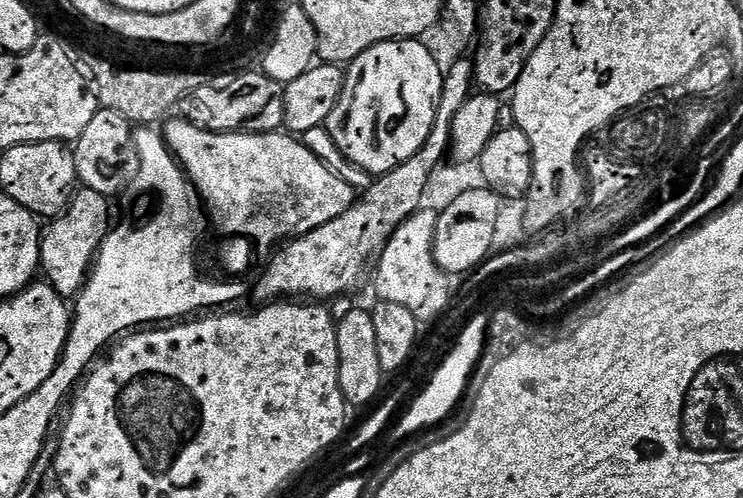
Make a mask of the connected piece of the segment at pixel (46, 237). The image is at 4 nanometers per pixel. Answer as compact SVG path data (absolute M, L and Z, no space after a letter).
M77 187L72 201L59 216L49 219L40 234L40 267L47 283L59 296L75 298L87 280L96 251L100 248L110 227L108 220L109 197L98 194L98 190Z

